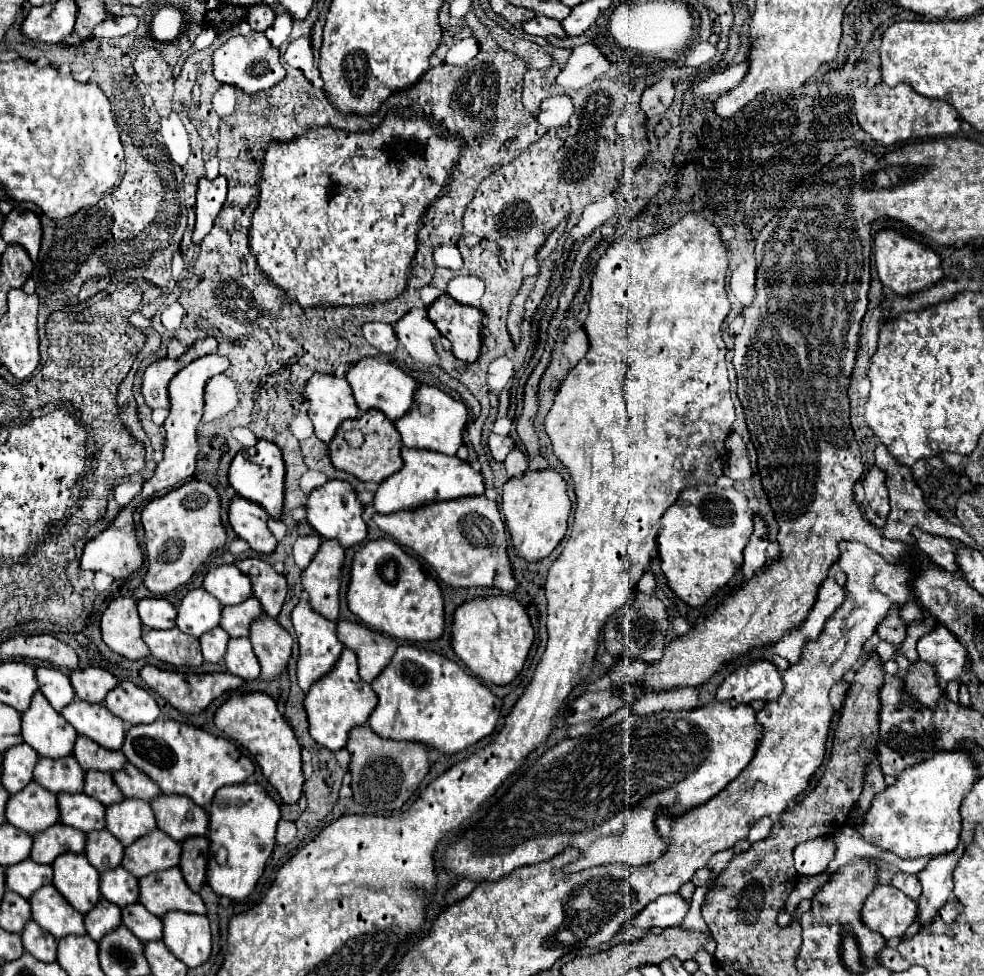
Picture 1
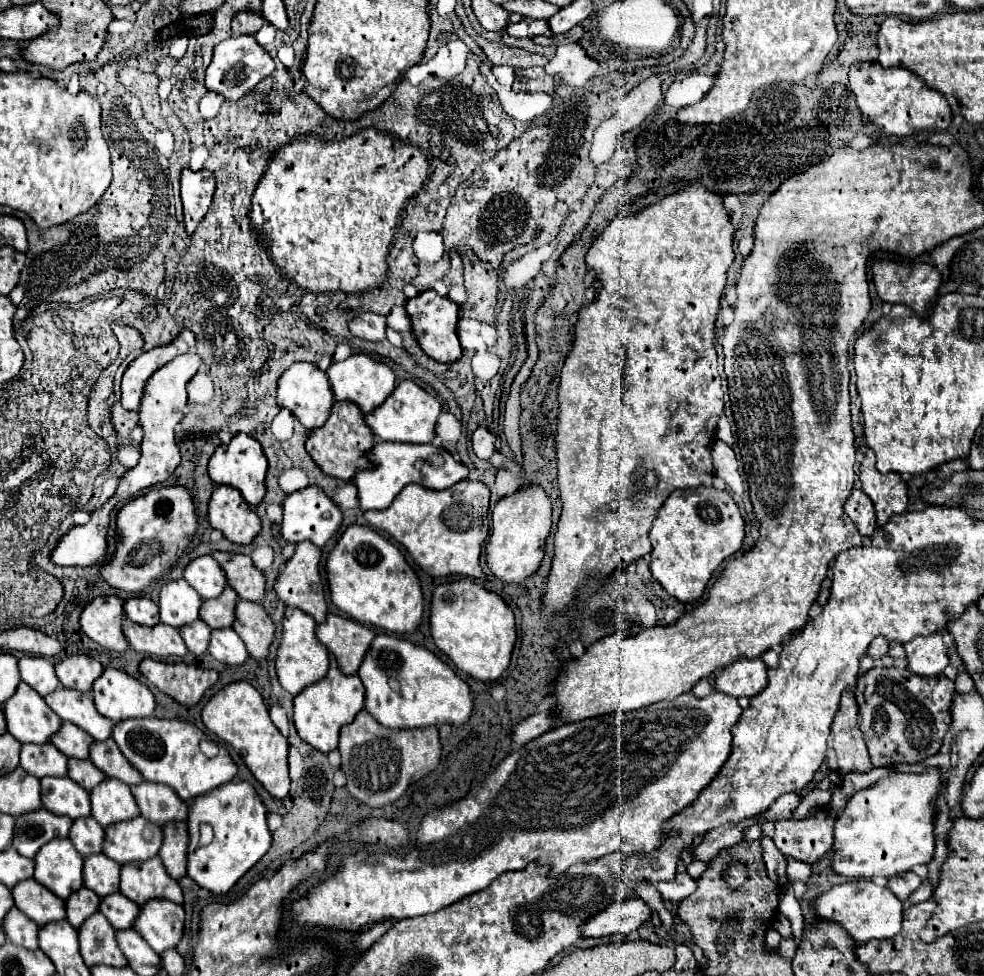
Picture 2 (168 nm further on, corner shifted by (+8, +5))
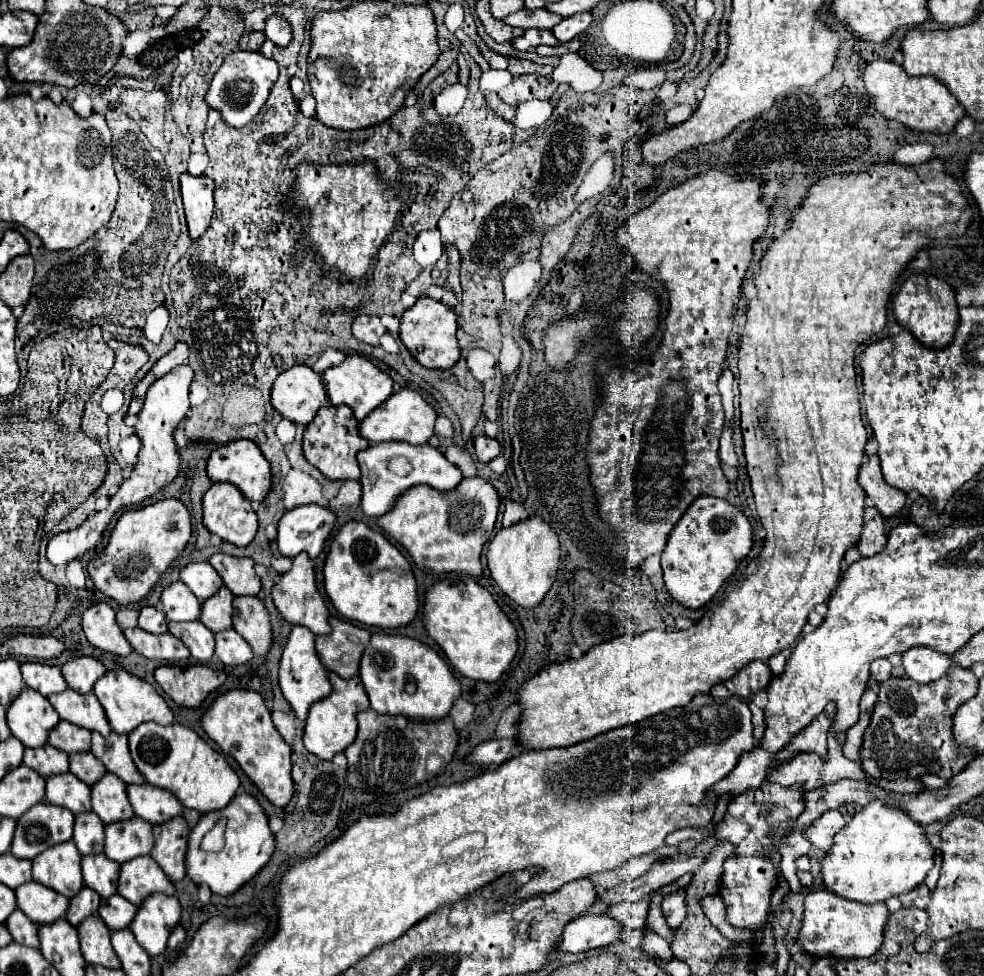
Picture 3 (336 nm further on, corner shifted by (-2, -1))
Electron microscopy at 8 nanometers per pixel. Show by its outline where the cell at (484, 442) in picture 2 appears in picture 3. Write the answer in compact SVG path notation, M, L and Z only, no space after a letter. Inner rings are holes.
M477 436L473 442L473 448L475 448L475 456L479 462L489 462L495 456L499 456L499 452L501 452L499 442L493 438L487 438L487 436Z

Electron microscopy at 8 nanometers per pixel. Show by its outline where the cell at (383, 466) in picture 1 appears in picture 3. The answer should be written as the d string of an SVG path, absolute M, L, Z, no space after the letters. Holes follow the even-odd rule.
M323 406L303 434L303 454L309 464L319 468L331 480L357 480L361 476L357 464L357 452L365 450L369 442L359 436L357 420L349 406Z

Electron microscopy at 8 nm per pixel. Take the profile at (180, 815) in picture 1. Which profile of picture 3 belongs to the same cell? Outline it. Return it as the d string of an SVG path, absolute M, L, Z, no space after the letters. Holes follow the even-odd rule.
M129 784L127 786L129 802L135 810L135 816L147 820L149 824L161 824L177 814L183 814L183 806L177 804L177 798L167 790L145 784Z

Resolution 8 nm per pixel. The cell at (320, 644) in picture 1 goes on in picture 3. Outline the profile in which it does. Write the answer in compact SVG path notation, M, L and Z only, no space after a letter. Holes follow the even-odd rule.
M293 626L289 640L283 648L283 656L281 656L281 664L279 664L279 686L281 686L285 700L291 704L295 718L301 720L301 722L305 722L307 710L313 702L323 700L325 696L331 694L327 670L321 664L321 660L317 658L317 652L315 652L315 636L309 634L309 630L305 630L303 626Z

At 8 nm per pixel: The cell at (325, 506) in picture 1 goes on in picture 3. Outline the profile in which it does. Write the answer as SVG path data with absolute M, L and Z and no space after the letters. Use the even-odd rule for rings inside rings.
M301 506L297 510L289 510L277 522L277 548L287 558L295 558L299 552L307 552L309 558L315 560L323 550L323 544L331 534L333 524L335 514L325 506Z

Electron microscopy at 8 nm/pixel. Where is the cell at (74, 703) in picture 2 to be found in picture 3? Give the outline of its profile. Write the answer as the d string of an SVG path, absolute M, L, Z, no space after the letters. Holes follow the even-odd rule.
M67 688L61 694L51 694L49 702L57 710L61 720L67 720L71 724L77 724L87 730L97 730L103 736L109 736L111 726L107 722L105 710L99 704L97 696L93 692L89 694L77 694L75 690Z

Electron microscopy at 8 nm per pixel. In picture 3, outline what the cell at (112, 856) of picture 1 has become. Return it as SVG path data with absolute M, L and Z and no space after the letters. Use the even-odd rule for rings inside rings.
M85 812L75 816L75 828L73 828L73 842L77 844L77 850L85 854L101 854L103 852L103 822L97 818L95 812Z

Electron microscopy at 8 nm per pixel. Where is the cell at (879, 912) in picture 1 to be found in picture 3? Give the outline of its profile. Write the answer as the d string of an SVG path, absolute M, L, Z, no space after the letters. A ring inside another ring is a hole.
M813 890L805 894L805 914L797 936L797 946L809 958L869 958L883 942L881 930L885 926L885 918L889 918L885 904L861 906L859 902L845 902L845 898L837 898L825 890Z

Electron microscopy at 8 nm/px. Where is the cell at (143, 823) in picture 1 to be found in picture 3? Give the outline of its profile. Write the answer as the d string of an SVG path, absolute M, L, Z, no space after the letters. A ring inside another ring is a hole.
M105 774L97 784L91 786L91 806L93 812L103 820L103 824L121 822L125 818L133 818L133 808L129 806L129 798L125 794L125 786L121 778L113 774Z

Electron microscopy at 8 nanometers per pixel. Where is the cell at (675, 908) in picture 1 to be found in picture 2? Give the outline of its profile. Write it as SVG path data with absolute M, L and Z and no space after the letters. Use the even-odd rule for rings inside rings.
M635 896L599 912L595 920L589 920L583 926L583 936L599 938L599 936L611 936L611 934L631 934L639 926L643 926L651 918L651 914L653 914L653 908Z

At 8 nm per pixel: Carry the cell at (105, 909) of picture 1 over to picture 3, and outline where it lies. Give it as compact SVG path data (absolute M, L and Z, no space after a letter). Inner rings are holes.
M83 886L79 894L75 894L71 900L69 900L69 910L67 910L67 920L71 922L71 926L77 926L83 918L91 916L97 912L97 906L99 906L99 894L93 892L91 888Z

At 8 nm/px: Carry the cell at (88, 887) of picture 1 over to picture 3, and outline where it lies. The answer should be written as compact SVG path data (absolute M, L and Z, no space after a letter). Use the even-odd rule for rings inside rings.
M61 842L33 858L33 880L73 898L83 886L81 854L75 842Z

